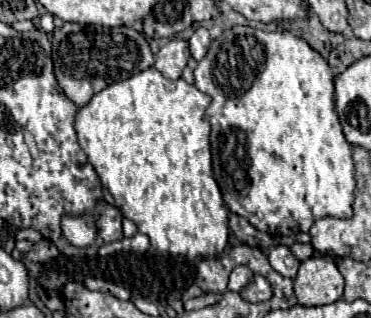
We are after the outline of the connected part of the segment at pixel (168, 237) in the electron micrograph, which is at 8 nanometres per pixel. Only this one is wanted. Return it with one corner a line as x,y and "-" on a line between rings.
149,67
95,93
93,99
81,107
75,117
79,145
85,151
89,163
95,167
101,183
113,195
115,207
121,209
123,217
131,219
139,233
151,239
151,247
157,251
183,255
189,259
221,253
229,237
229,211
223,205
221,191
213,179
211,169
211,127
205,117
209,103
209,95
201,93
195,85
189,85
183,79
167,79
155,67

